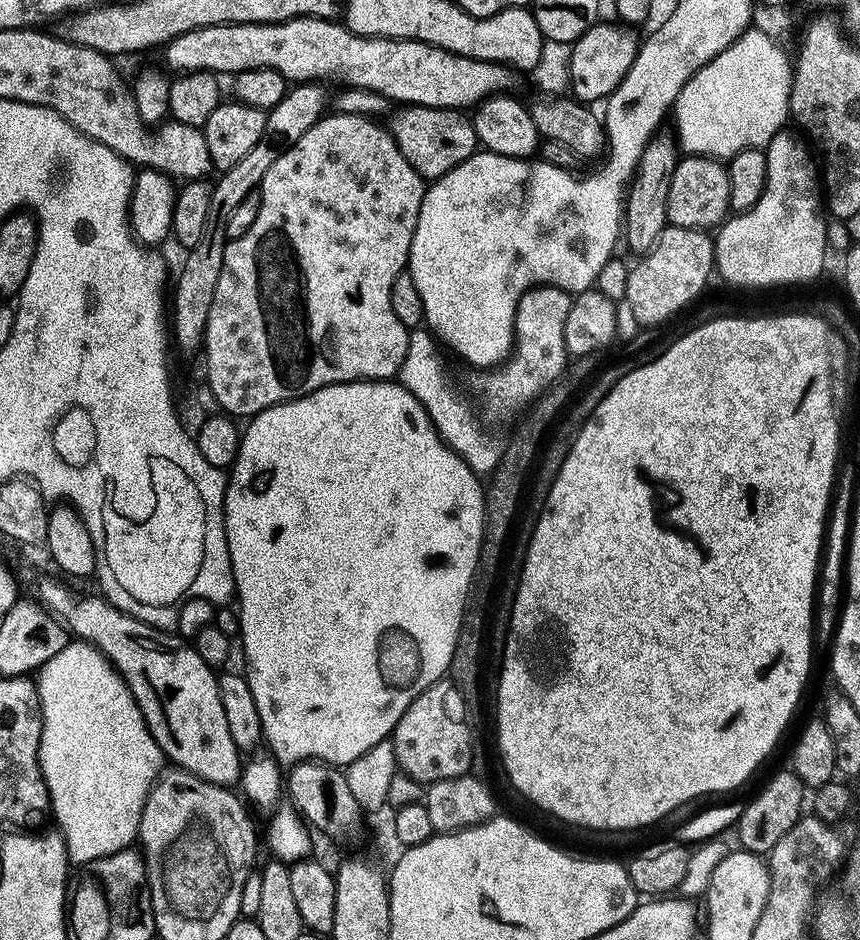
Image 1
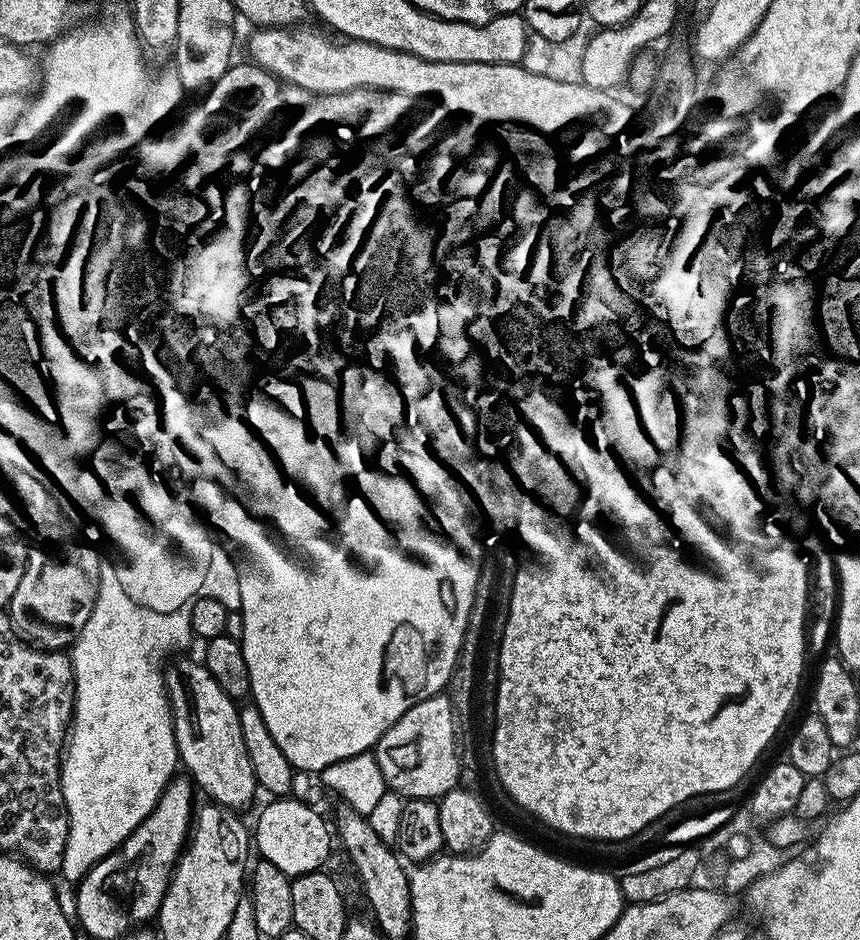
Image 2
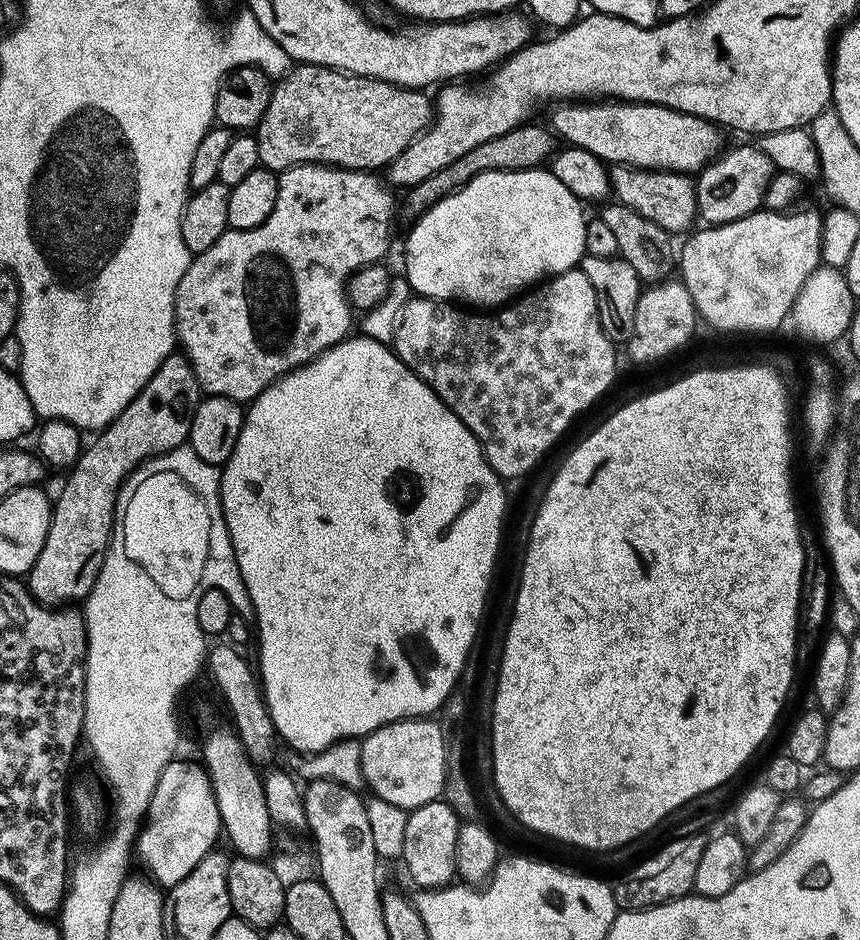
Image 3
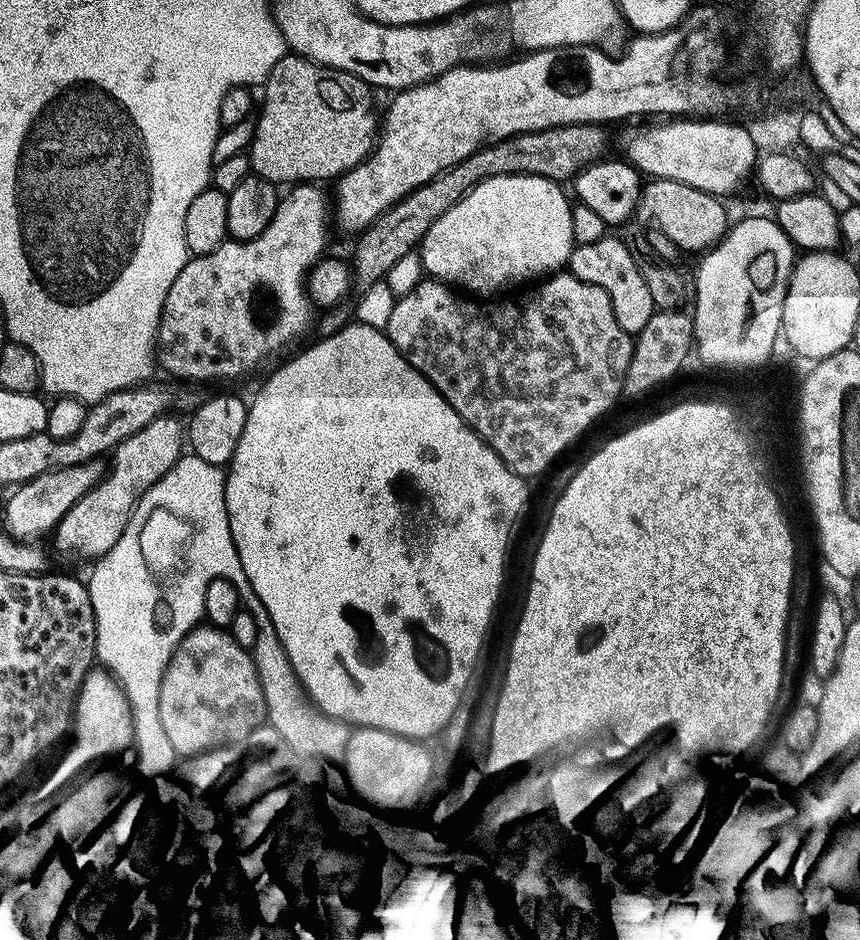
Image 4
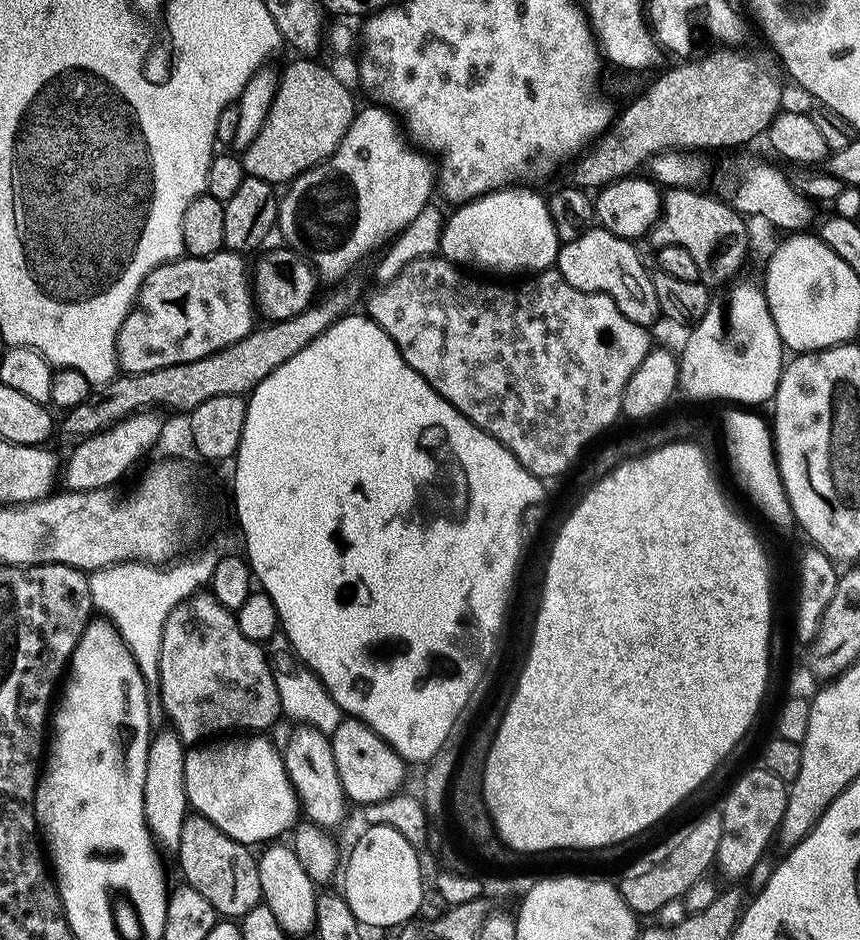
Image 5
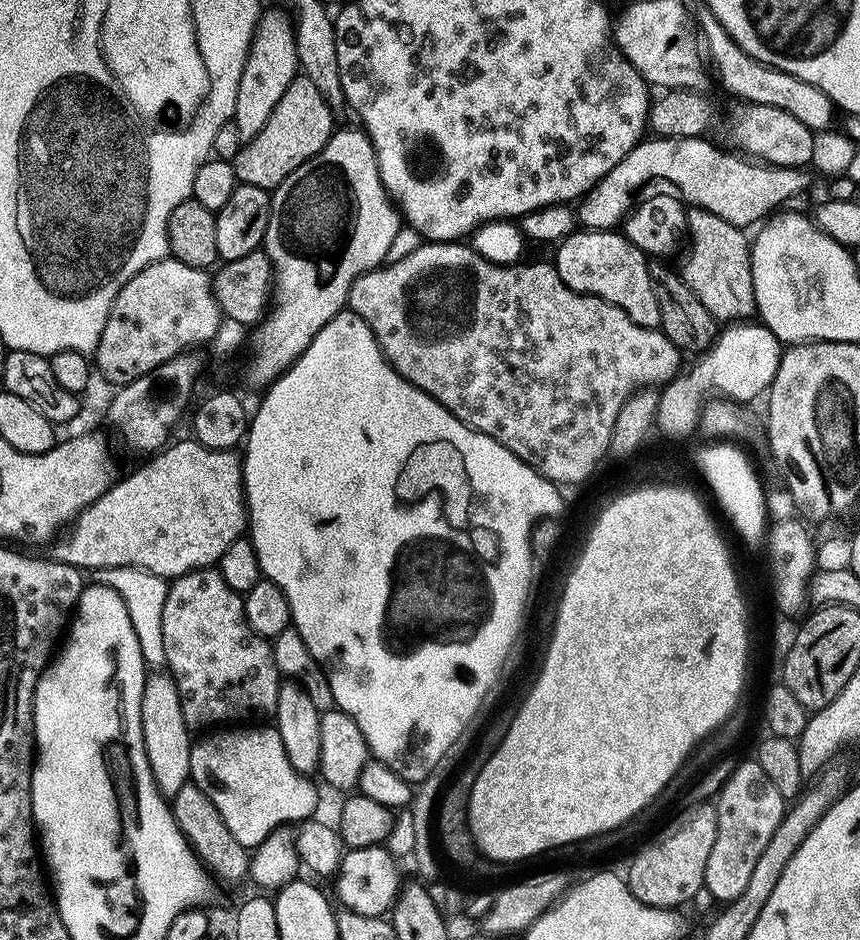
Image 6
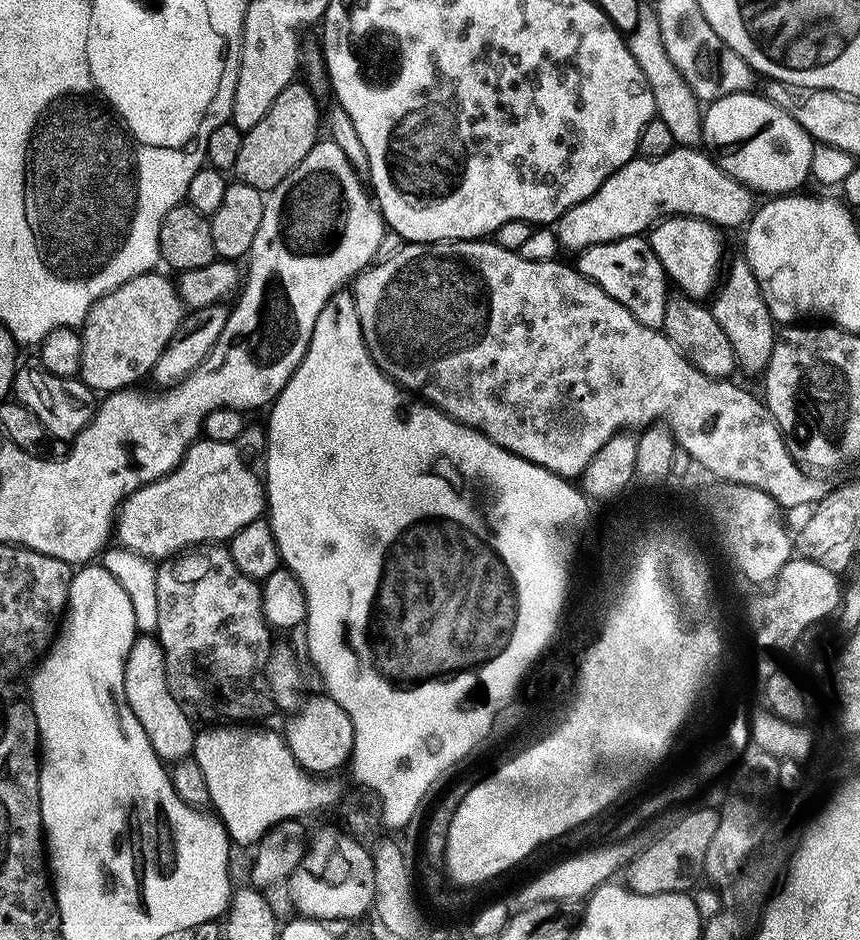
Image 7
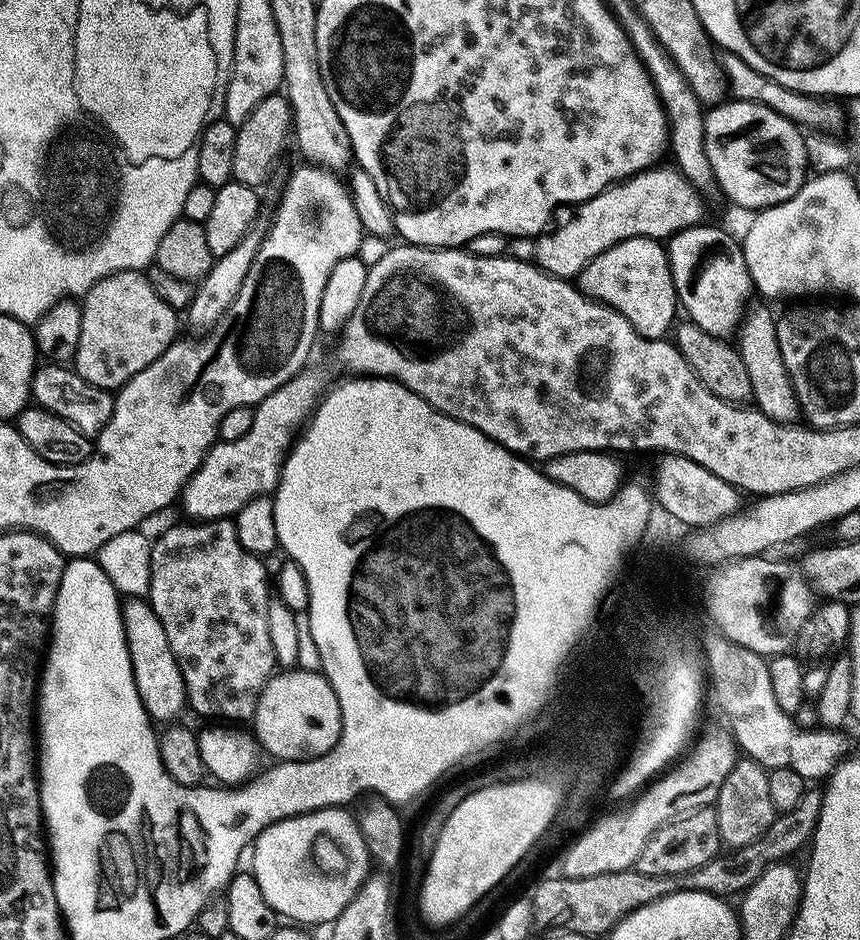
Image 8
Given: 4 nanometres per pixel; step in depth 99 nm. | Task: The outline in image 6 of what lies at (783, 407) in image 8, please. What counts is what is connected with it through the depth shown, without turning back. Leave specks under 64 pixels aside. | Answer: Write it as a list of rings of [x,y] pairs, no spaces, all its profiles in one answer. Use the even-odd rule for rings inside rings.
[[[689,207],[687,214],[686,240],[689,245],[692,243],[692,253],[682,267],[684,281],[717,322],[751,321],[757,310],[749,233],[718,218],[718,214],[710,214],[710,210]]]

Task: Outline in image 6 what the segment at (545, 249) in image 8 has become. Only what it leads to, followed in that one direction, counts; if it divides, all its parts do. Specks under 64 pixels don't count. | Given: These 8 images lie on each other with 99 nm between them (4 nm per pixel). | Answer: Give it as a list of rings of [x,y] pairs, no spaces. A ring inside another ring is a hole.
[[[669,136],[648,139],[641,139],[640,143],[635,144],[630,154],[626,154],[626,158],[622,158],[622,162],[618,162],[618,166],[614,166],[614,170],[603,176],[579,201],[578,224],[581,229],[593,232],[619,229],[634,207],[634,201],[637,199],[636,191],[646,187],[651,180],[665,180],[666,183],[673,184],[668,186],[675,189],[685,205],[710,210],[710,214],[718,214],[718,218],[723,218],[725,222],[745,230],[751,229],[751,224],[759,225],[765,218],[771,217],[777,209],[784,206],[779,204],[802,195],[812,184],[813,173],[807,167],[779,168],[777,164],[766,164],[755,158],[745,158],[732,150],[723,152],[722,149],[715,148],[708,138]]]

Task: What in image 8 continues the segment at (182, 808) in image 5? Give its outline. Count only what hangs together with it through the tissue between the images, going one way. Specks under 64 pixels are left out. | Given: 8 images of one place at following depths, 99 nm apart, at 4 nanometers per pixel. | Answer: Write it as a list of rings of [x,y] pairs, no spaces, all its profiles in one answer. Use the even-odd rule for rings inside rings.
[[[142,598],[127,599],[121,607],[121,616],[132,673],[135,675],[136,689],[144,708],[153,721],[170,722],[177,719],[174,717],[185,709],[187,696],[181,670],[177,666],[173,651],[170,650],[169,639],[166,638],[161,620],[154,614],[151,603]]]

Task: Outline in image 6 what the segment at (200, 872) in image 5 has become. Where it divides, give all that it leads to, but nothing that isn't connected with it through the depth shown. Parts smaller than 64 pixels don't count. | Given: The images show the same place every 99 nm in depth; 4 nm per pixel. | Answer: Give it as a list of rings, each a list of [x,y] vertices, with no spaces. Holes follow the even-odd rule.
[[[187,781],[182,789],[171,797],[170,807],[175,821],[188,839],[188,844],[195,850],[200,863],[217,883],[234,884],[249,875],[249,851],[230,834],[229,827],[222,821],[218,808],[198,785]]]

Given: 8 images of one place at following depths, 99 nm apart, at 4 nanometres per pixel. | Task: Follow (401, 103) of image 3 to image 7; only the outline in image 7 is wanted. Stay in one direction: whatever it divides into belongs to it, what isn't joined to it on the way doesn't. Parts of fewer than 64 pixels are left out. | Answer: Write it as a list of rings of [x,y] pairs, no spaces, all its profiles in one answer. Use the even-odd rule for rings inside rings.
[[[293,82],[290,86],[286,86],[286,90],[282,90],[282,94],[274,98],[274,103],[270,106],[270,110],[266,110],[263,118],[249,132],[243,133],[237,161],[231,169],[239,183],[254,186],[259,192],[267,194],[274,186],[278,186],[278,182],[282,182],[282,178],[286,178],[297,168],[302,158],[306,158],[306,154],[310,154],[322,132],[322,110],[316,106],[316,98],[310,91],[312,90],[302,82]]]

